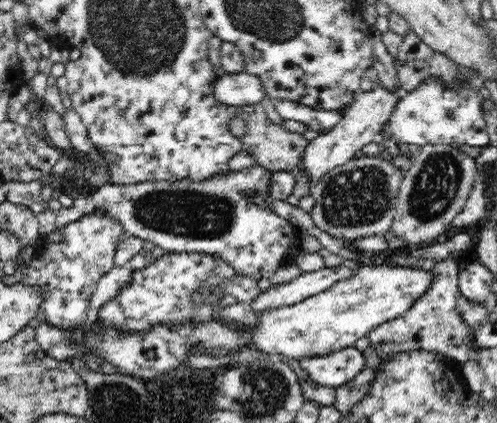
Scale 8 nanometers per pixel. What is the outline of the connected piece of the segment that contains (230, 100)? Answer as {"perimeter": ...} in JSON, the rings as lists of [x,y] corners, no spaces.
{"perimeter":[[[247,71],[243,73],[226,74],[218,77],[213,87],[213,98],[223,104],[243,107],[261,104],[267,100],[265,84],[259,76]]]}

